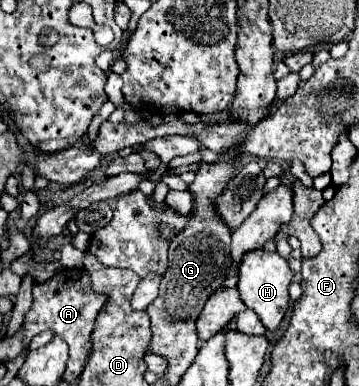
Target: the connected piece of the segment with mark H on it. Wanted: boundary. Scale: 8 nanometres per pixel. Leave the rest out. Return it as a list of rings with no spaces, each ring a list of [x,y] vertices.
[[[253,249],[251,253],[245,253],[243,259],[237,265],[239,273],[239,295],[243,303],[253,309],[263,325],[271,331],[275,331],[289,307],[289,283],[293,279],[293,271],[289,269],[289,263],[279,255],[279,253],[269,253],[265,249]]]

